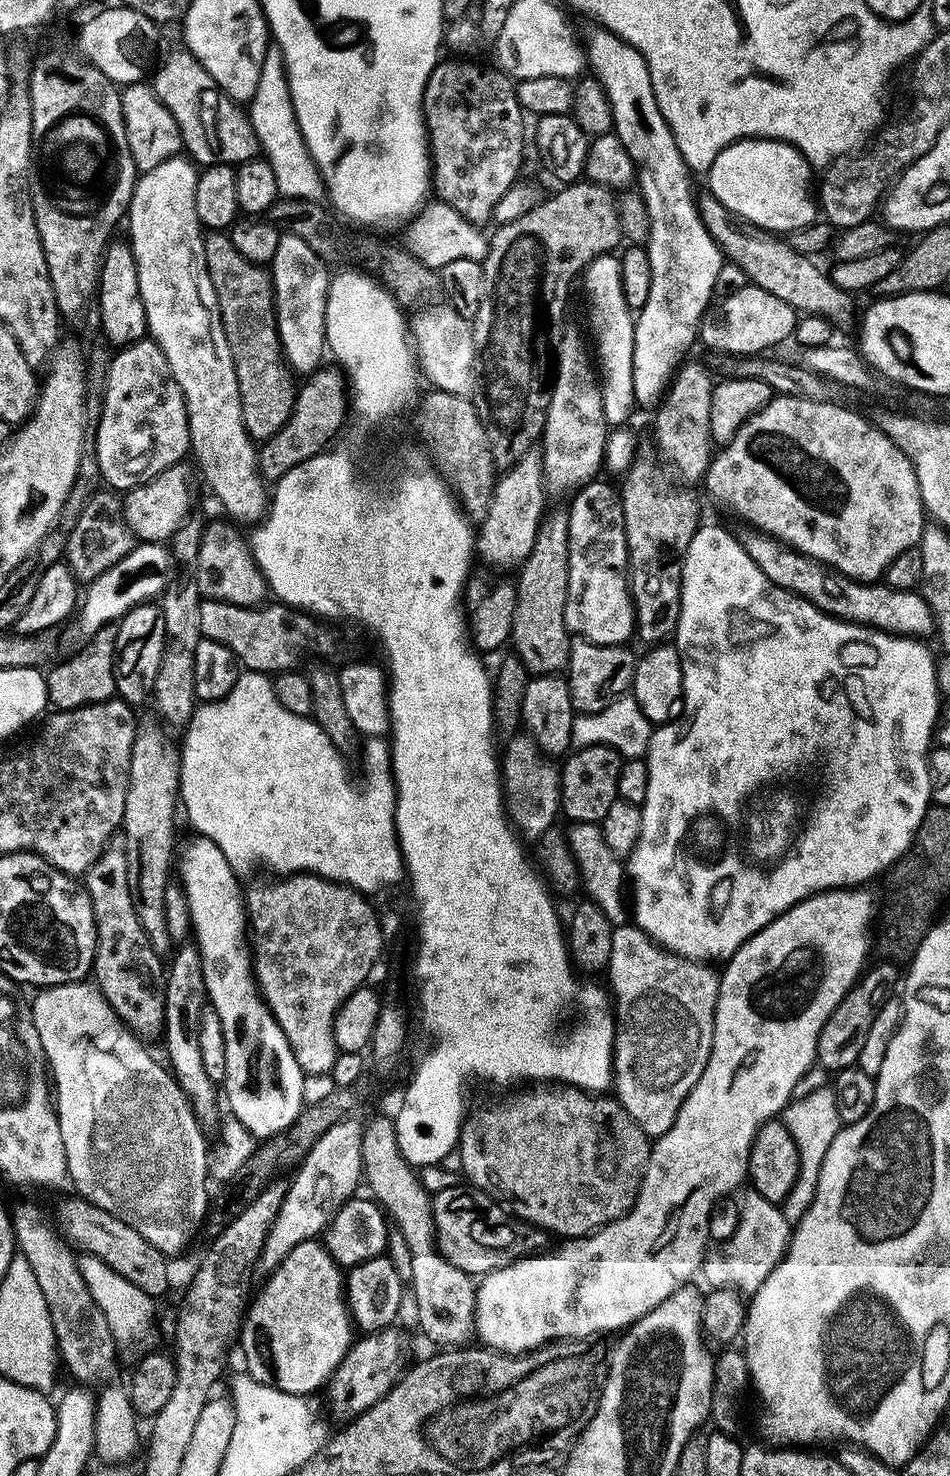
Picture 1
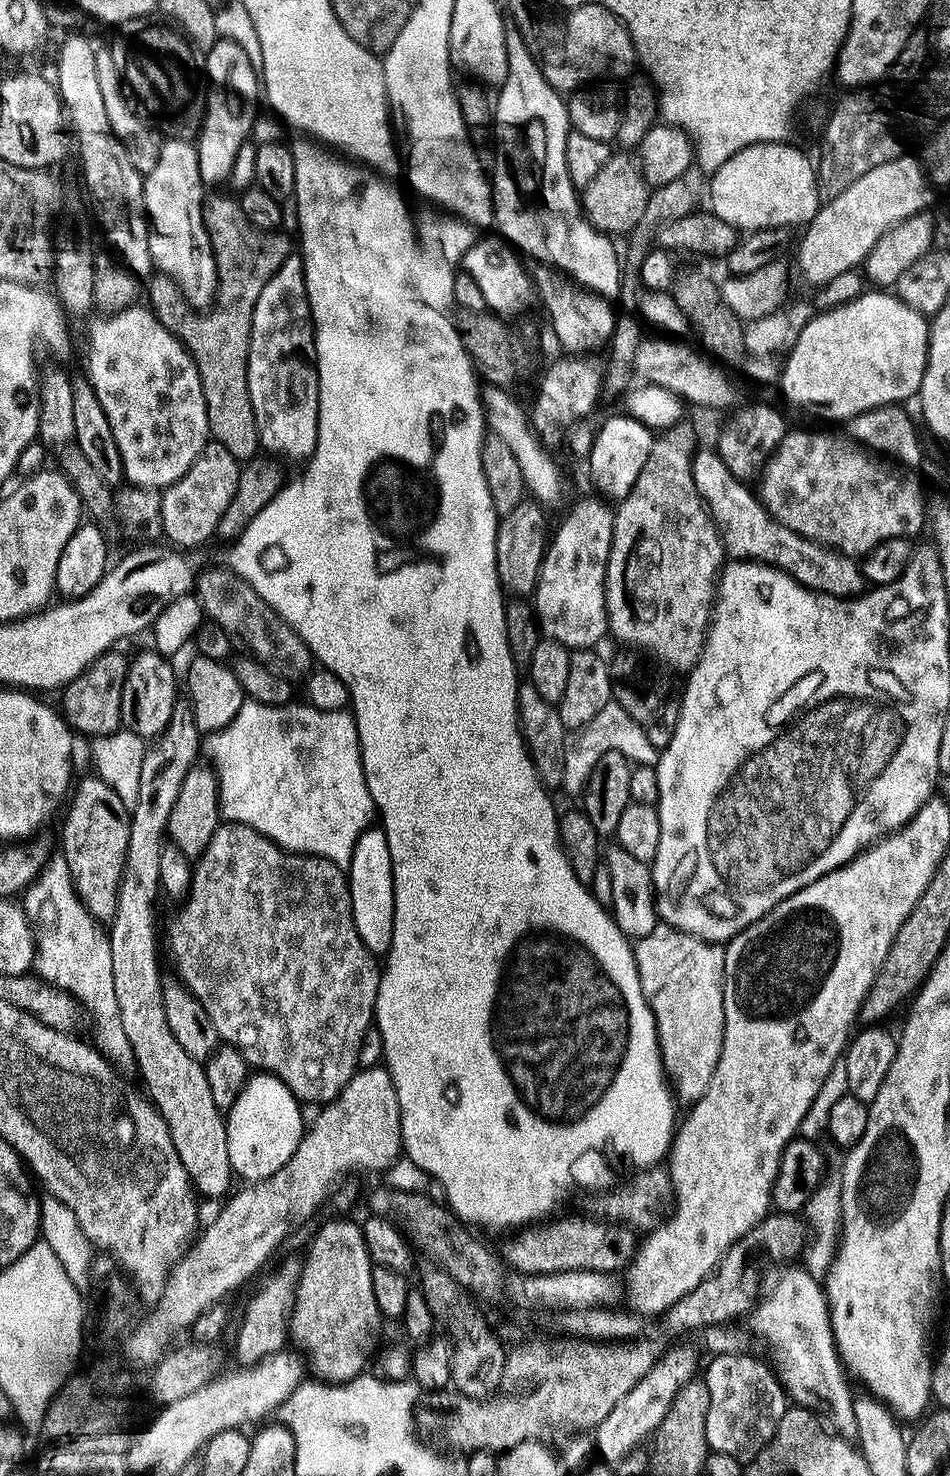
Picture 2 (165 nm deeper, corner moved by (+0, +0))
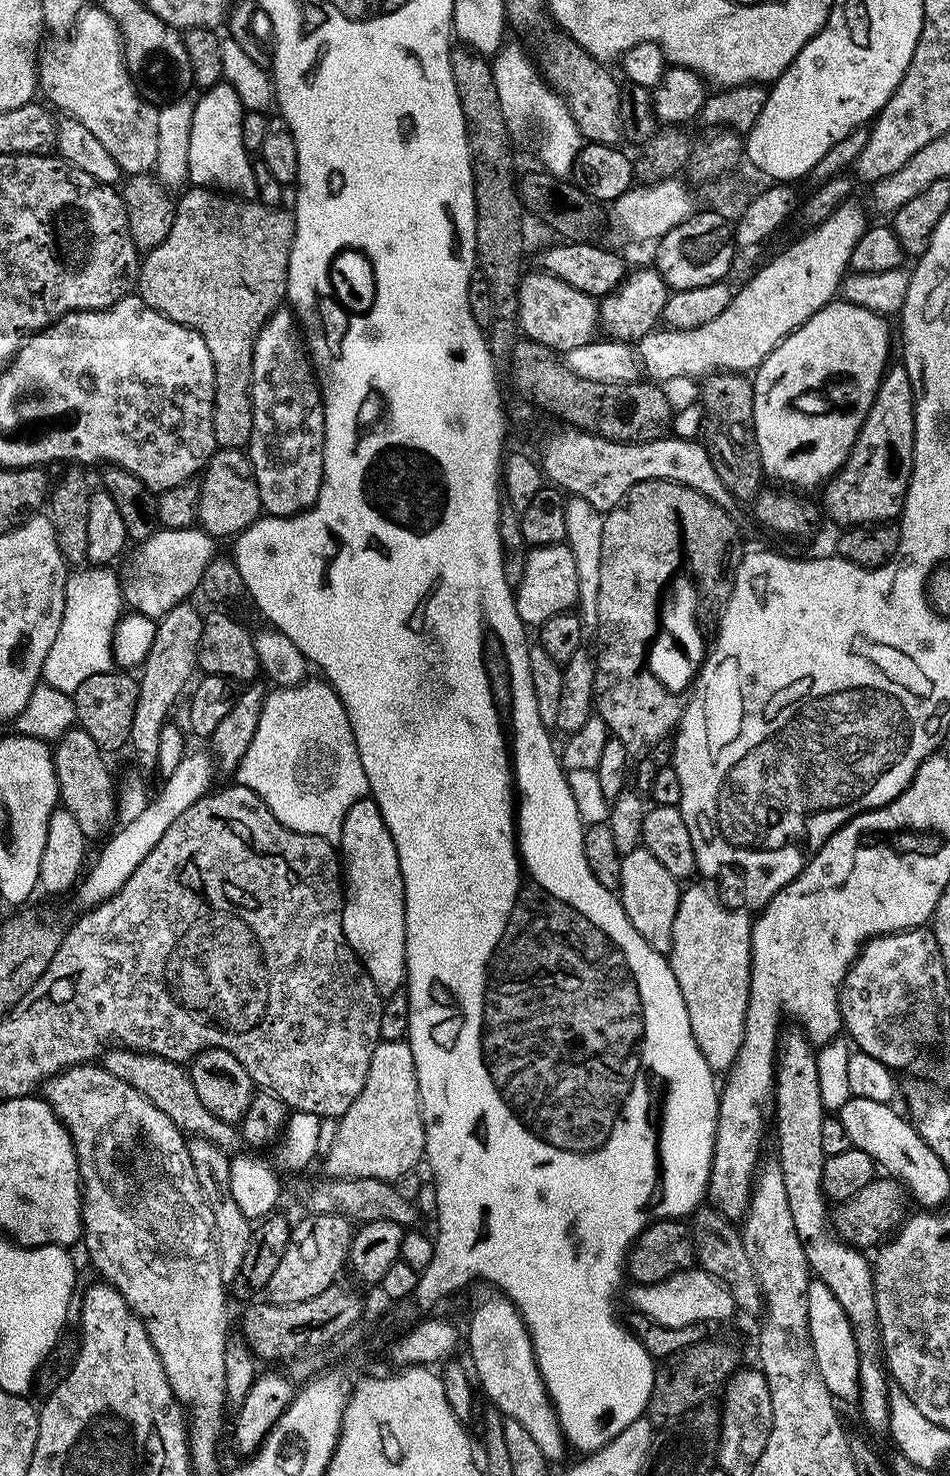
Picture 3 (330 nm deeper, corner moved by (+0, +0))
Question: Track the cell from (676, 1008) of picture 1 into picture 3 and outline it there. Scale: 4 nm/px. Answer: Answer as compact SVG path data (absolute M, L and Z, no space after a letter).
M691 884L681 891L678 914L674 916L670 963L678 990L682 990L682 1002L686 1002L686 1014L690 1014L690 1026L698 1042L698 1050L702 1050L702 1058L706 1058L713 1073L724 1074L735 1064L744 1037L752 977L753 917L727 908L706 885Z

